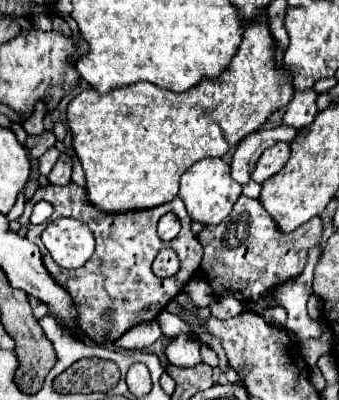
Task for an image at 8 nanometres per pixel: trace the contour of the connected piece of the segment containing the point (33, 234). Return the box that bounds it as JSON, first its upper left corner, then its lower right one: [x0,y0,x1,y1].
[19,182,203,346]

